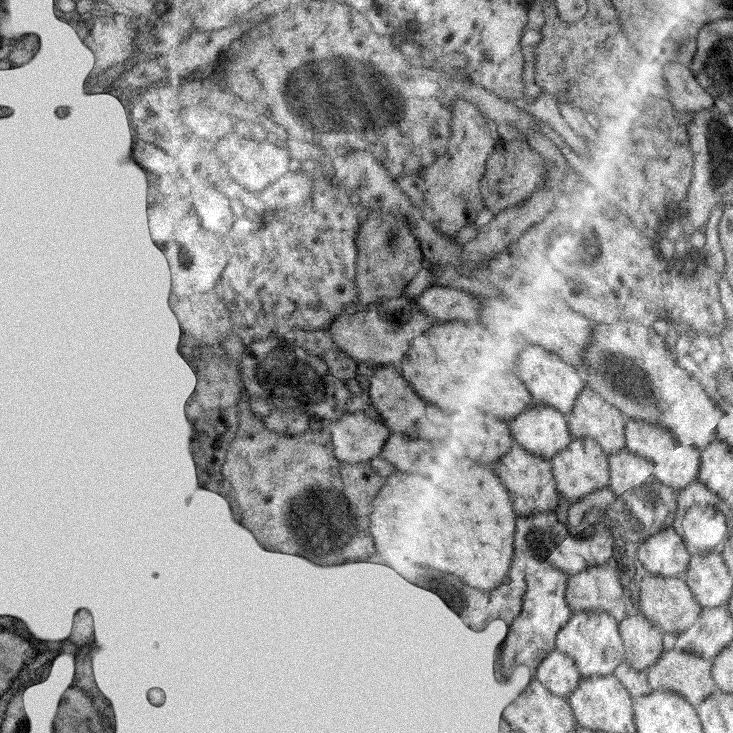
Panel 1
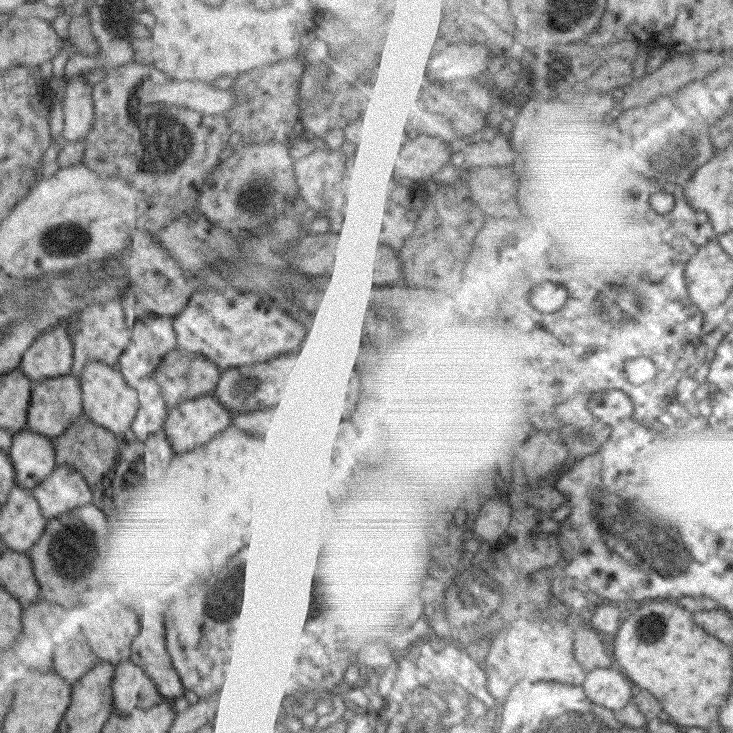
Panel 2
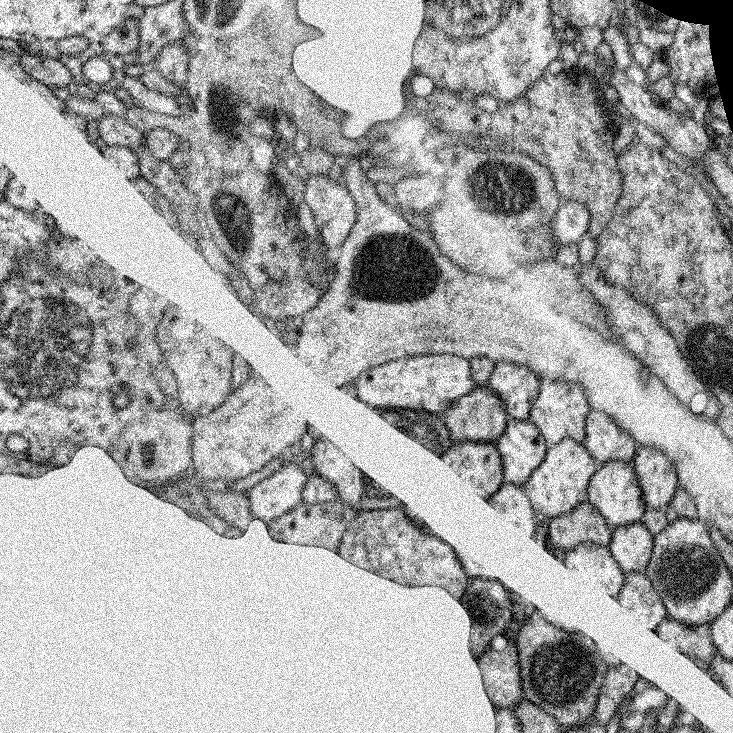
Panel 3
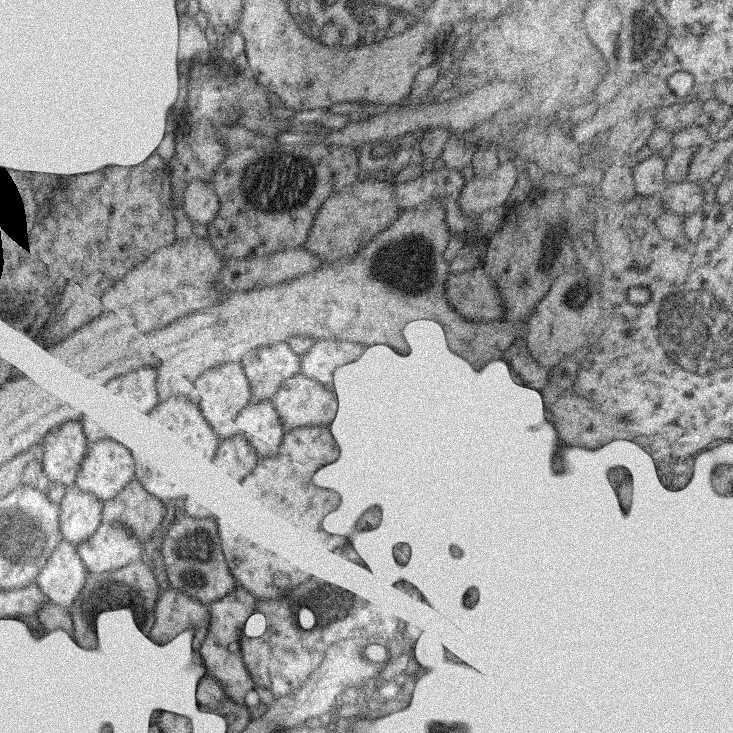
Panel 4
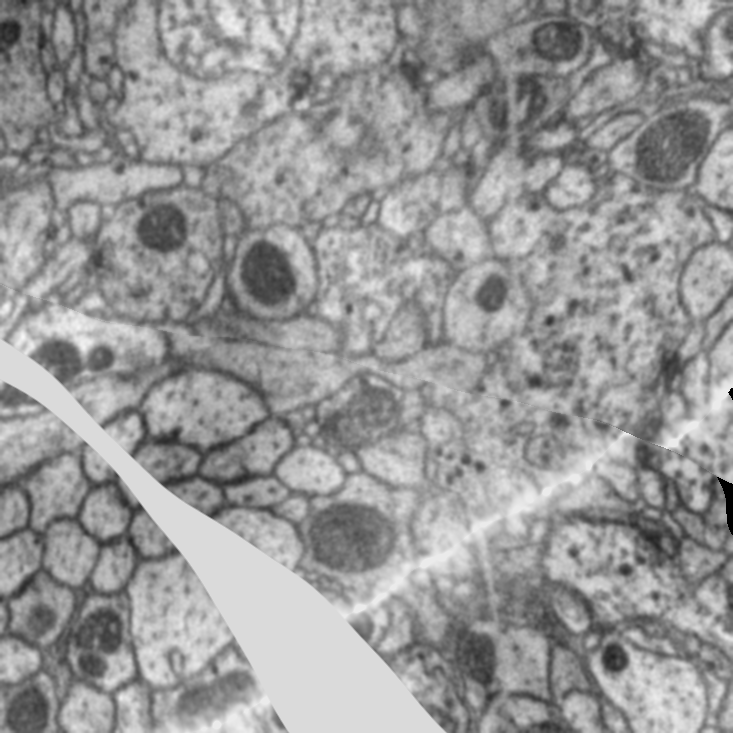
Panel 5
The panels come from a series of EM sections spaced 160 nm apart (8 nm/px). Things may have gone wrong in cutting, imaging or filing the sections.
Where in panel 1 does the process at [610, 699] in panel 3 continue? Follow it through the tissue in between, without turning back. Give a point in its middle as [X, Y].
[716, 630]

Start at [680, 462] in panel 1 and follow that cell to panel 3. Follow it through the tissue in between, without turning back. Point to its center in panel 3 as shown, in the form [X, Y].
[616, 490]

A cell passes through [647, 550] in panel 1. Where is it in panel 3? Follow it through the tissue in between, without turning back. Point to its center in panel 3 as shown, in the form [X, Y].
[592, 569]

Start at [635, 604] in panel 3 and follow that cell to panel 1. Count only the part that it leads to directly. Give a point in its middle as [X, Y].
[709, 576]

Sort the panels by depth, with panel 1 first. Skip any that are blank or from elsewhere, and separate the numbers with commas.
1, 5, 2, 4, 3

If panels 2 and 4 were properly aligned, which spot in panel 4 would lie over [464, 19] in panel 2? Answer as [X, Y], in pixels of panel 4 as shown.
[553, 42]

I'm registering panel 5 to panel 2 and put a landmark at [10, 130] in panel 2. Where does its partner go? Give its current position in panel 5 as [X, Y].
[21, 268]

